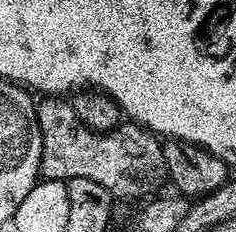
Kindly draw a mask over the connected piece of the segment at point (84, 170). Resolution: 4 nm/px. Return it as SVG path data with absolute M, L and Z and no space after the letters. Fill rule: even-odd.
M46 96L37 103L38 123L42 137L43 179L66 182L72 178L96 180L115 199L142 198L153 195L158 185L168 178L162 142L144 126L122 124L115 130L98 133L85 126L69 101Z

